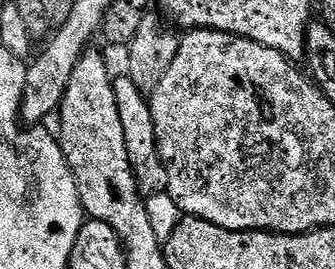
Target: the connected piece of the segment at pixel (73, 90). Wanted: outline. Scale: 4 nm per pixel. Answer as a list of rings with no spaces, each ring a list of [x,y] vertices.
[[[93,51],[86,52],[81,62],[75,67],[75,71],[71,71],[71,83],[67,83],[65,98],[61,101],[59,142],[62,153],[77,181],[84,212],[94,221],[105,221],[110,228],[117,231],[122,242],[133,241],[133,249],[137,249],[137,253],[149,253],[149,245],[153,245],[157,237],[153,230],[150,210],[146,202],[145,205],[141,202],[141,193],[137,190],[137,177],[133,174],[135,165],[129,160],[113,83],[114,78],[111,74],[109,75],[104,59],[96,57]]]

